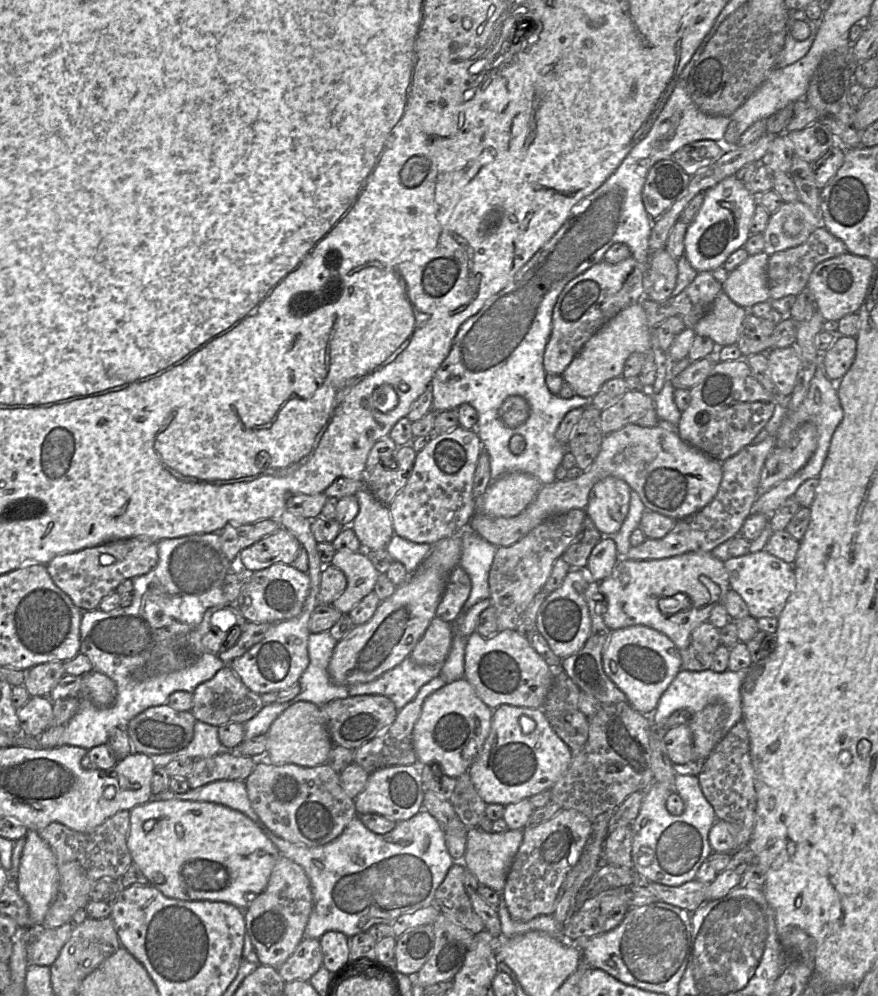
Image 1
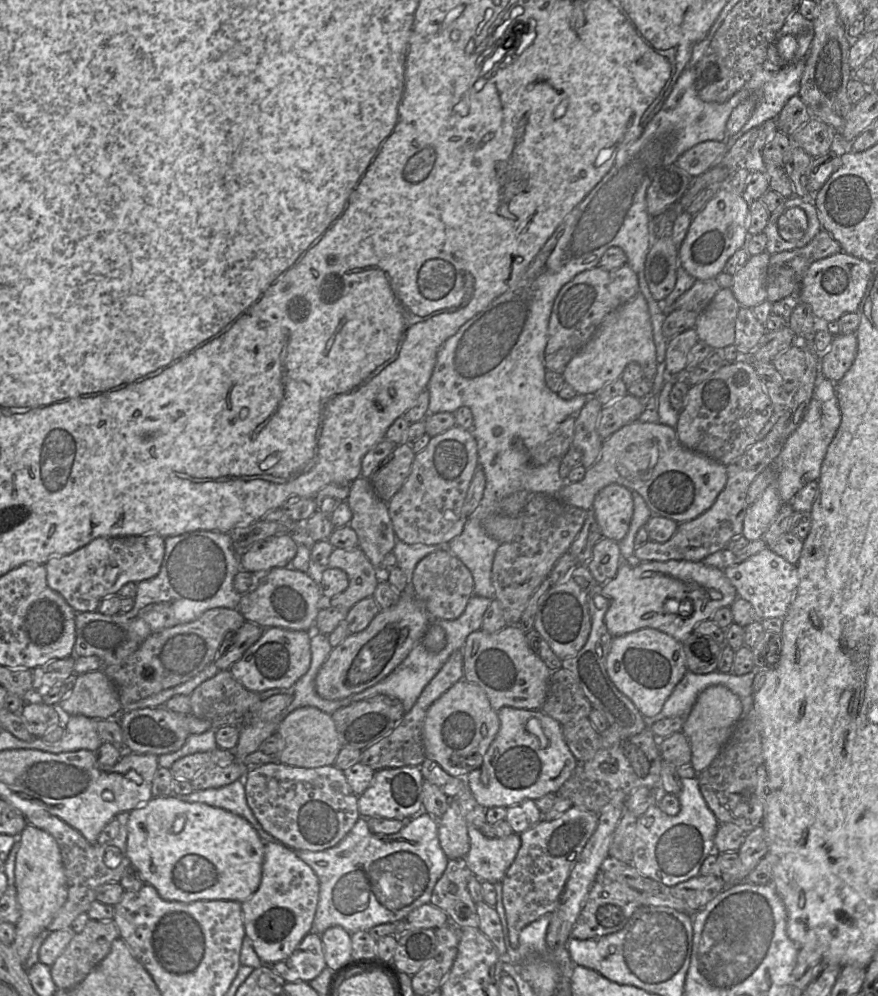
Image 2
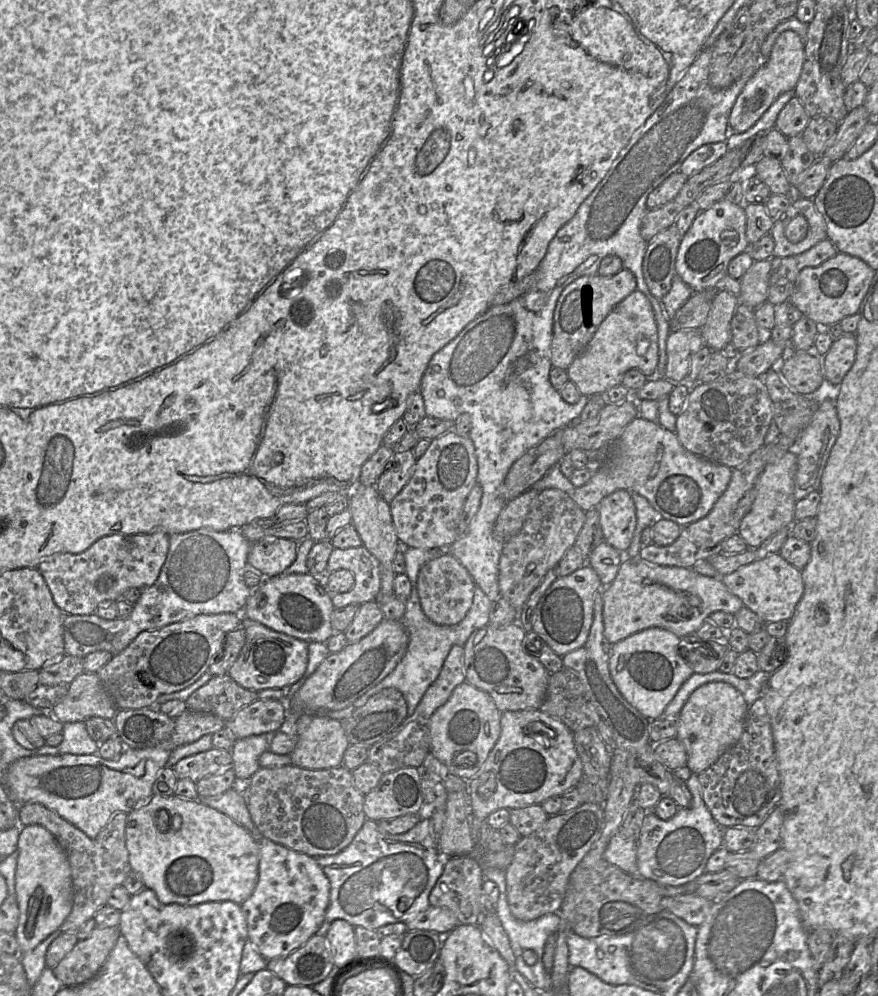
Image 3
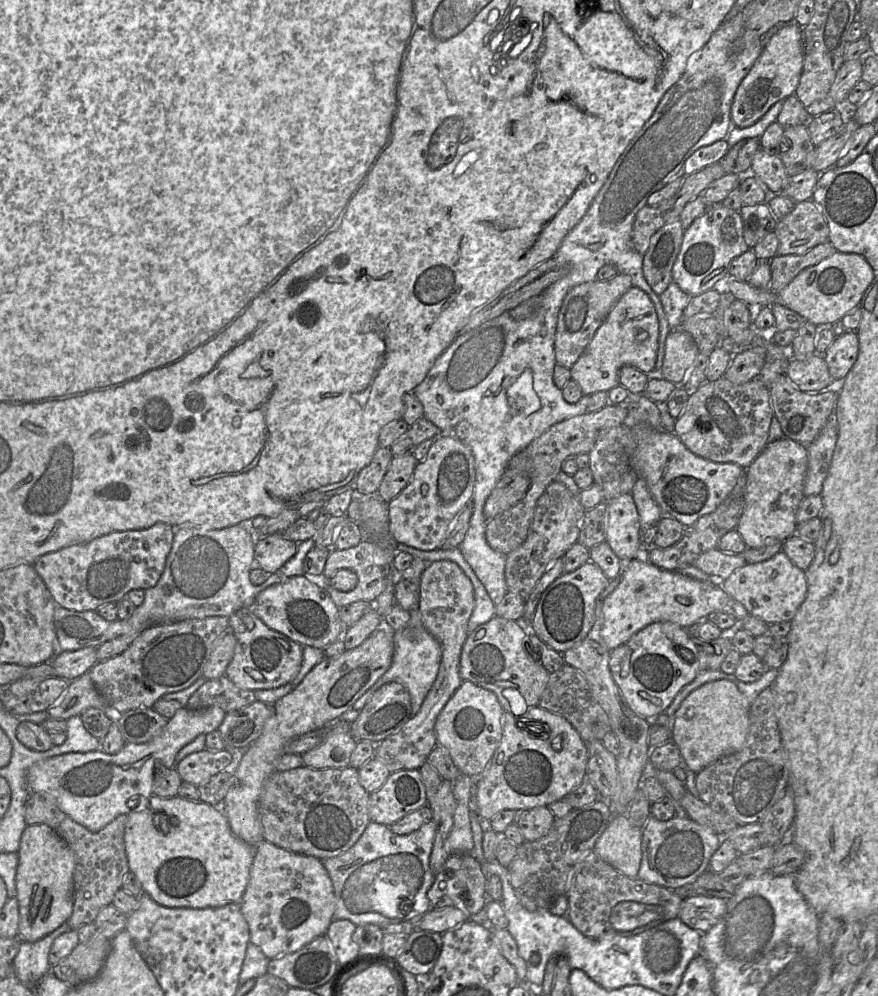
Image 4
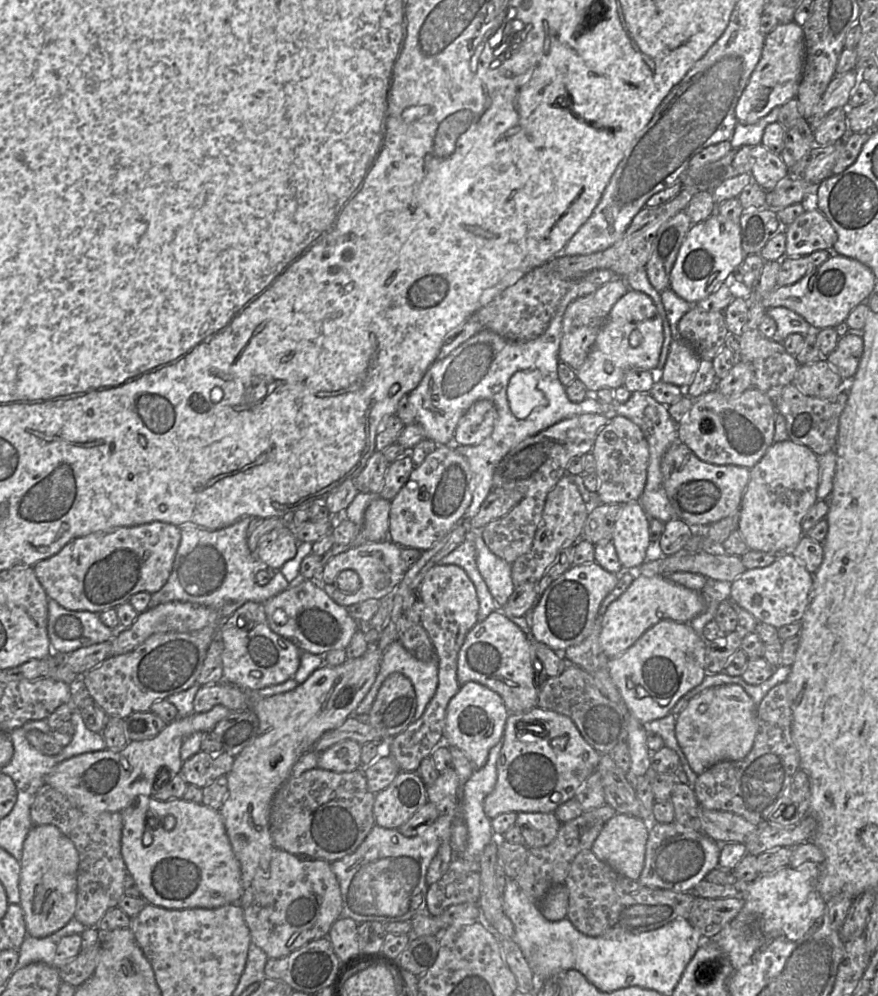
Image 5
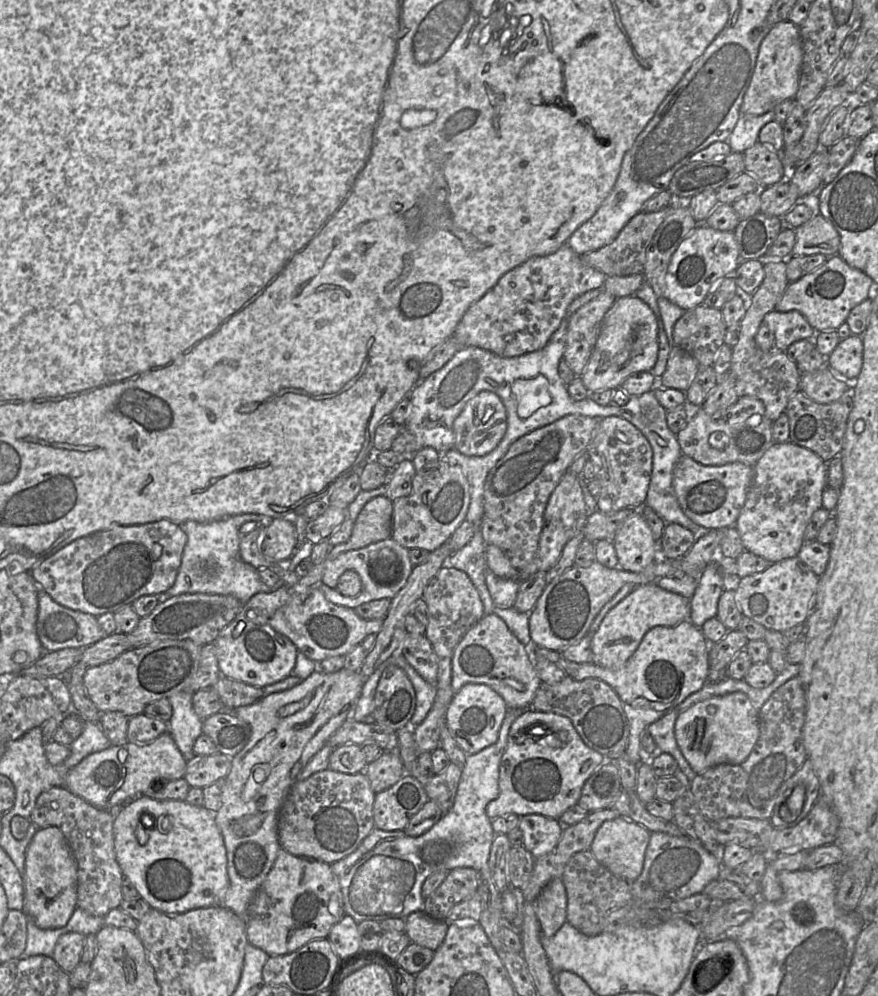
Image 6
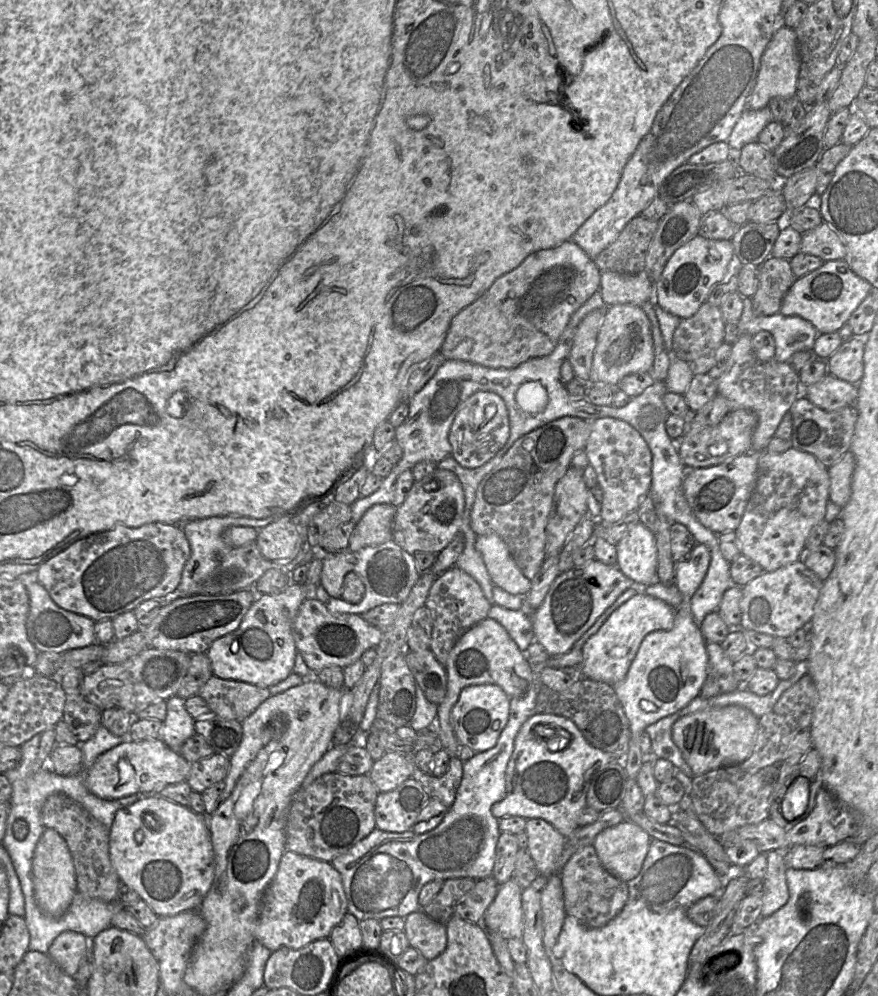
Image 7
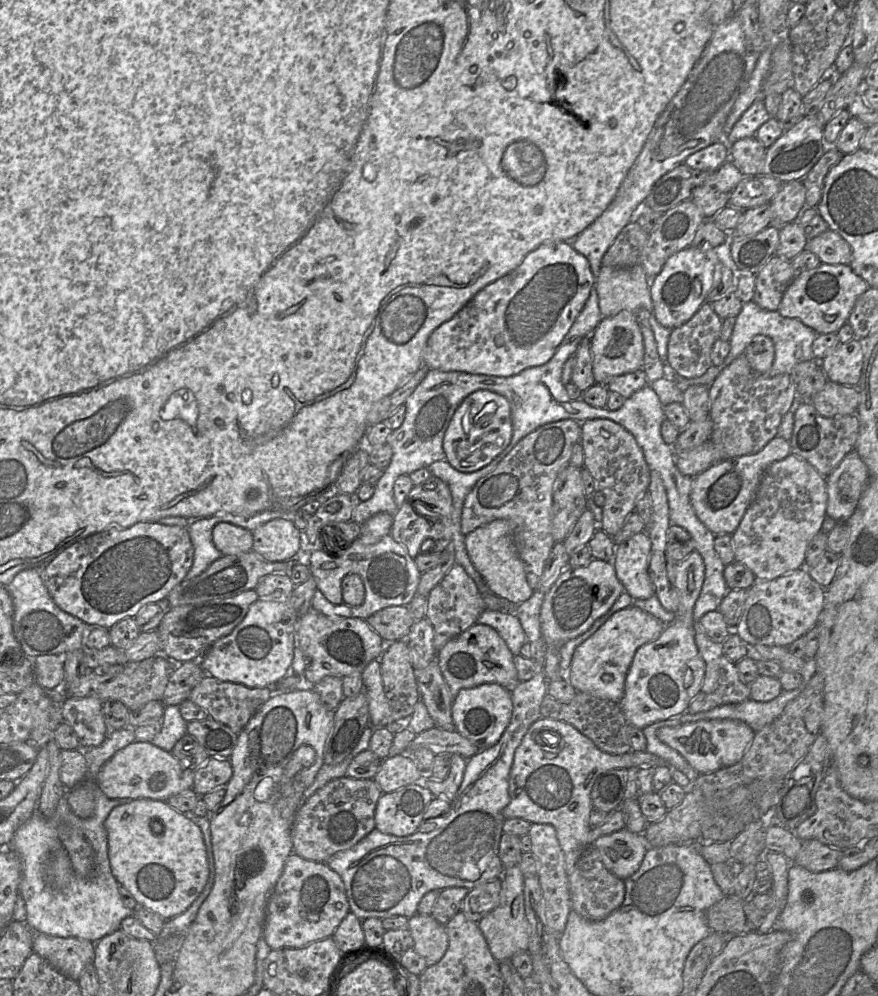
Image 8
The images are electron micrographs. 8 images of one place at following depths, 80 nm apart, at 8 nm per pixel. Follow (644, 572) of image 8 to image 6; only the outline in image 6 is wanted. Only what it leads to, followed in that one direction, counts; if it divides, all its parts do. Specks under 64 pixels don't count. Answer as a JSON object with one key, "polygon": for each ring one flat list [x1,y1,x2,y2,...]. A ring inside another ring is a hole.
{"polygon":[[635,510,620,525,613,545,618,559,618,568,639,573,659,558,658,541,640,510]]}

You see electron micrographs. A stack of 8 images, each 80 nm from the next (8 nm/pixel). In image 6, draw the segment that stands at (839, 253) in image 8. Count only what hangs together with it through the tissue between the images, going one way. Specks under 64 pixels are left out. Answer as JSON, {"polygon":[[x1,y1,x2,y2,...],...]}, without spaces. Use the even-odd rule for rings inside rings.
{"polygon":[[820,213,795,228,796,242,792,256,823,254,827,257,838,255,840,235,834,226]]}

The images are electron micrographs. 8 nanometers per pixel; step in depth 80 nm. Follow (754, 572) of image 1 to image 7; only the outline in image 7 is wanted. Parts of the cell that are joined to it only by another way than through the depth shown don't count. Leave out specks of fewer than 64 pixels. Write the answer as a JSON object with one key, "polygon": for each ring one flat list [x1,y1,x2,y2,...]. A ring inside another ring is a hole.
{"polygon":[[801,560,761,575,742,587,741,621,743,630,753,630,774,638,787,638,796,630,808,627,823,581]]}

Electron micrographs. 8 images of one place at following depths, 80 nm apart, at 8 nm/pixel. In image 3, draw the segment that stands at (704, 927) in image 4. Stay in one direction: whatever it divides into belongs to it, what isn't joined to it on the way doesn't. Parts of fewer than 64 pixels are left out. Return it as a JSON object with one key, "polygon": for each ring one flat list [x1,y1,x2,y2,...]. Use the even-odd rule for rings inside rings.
{"polygon":[[696,894,679,896,663,896,661,905,685,922,693,926,700,926,709,915,713,901]]}

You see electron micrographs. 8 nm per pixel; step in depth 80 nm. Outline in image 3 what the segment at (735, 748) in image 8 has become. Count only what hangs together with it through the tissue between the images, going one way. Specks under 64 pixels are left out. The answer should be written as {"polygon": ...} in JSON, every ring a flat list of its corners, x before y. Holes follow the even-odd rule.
{"polygon":[[713,681,696,688,681,709,676,738,685,746,686,766,699,774,711,766,719,756,735,744,742,735,748,705,742,694,731,684]]}

